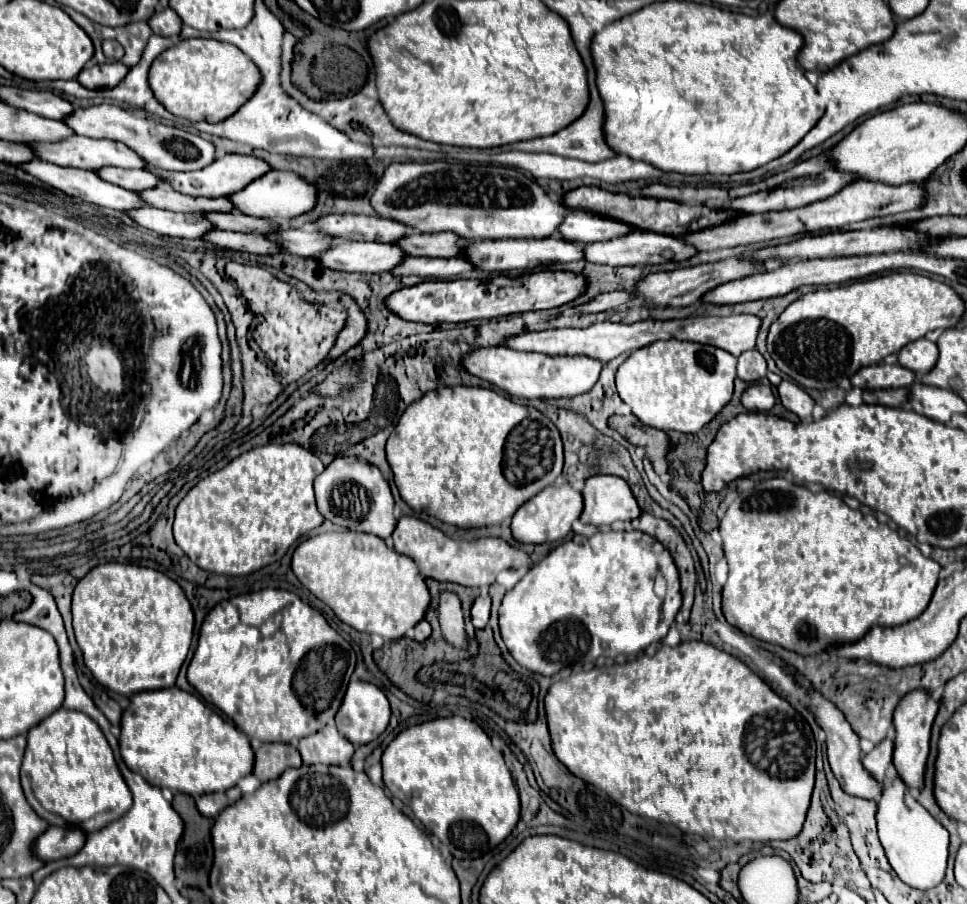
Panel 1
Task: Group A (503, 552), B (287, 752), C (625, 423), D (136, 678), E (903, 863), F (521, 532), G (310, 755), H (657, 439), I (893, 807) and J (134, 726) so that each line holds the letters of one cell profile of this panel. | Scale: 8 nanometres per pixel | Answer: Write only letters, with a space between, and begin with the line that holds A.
A
B
C H
D
E I
F
G
J

